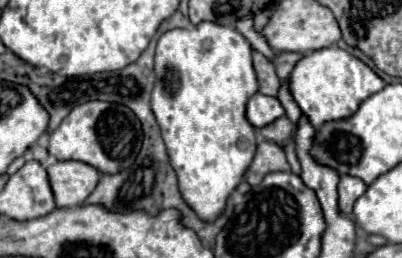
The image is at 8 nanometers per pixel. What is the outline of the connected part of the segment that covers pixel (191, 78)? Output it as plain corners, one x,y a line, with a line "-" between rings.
200,22
192,28
174,28
158,38
154,74
156,84
152,92
152,112
166,142
170,162
178,174
180,192
200,218
212,222
212,218
224,210
228,196
244,178
244,172
256,152
254,126
244,116
248,98
258,92
252,68
252,46
236,28
216,22

